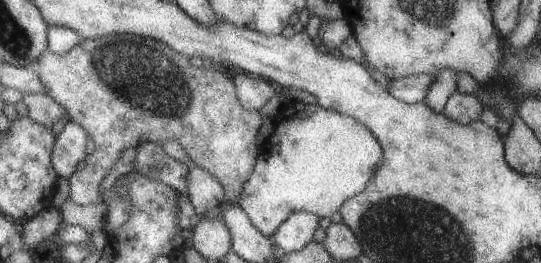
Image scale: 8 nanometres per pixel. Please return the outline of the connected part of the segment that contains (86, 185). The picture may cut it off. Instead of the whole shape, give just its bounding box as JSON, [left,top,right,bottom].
[34,34,265,206]

